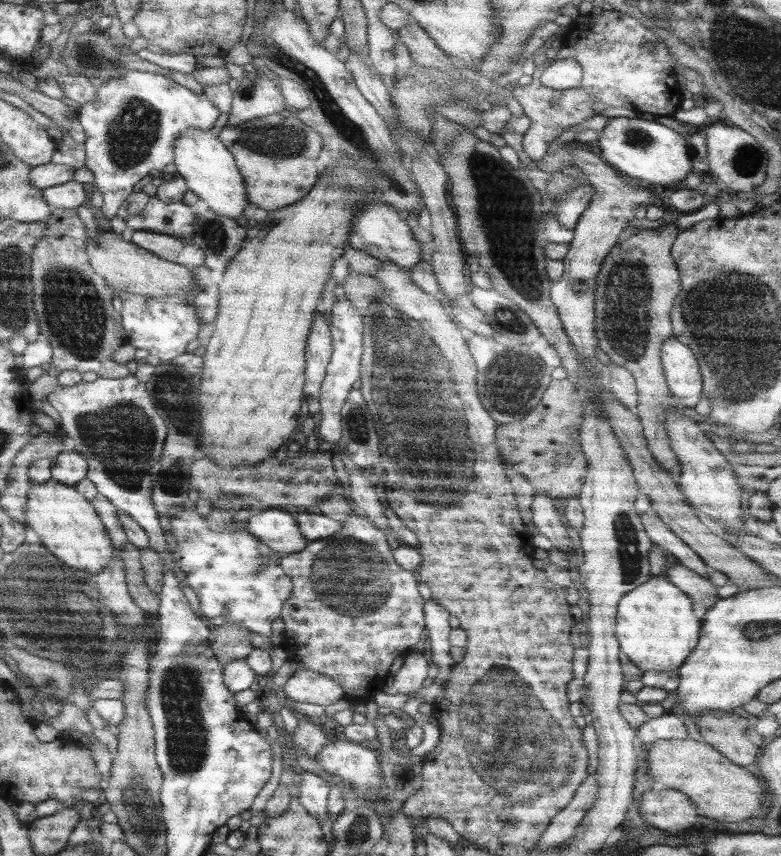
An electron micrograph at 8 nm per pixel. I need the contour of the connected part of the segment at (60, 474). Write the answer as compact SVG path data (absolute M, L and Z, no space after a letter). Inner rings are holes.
M76 451L59 452L51 459L51 479L60 484L75 486L86 478L88 464L85 456Z

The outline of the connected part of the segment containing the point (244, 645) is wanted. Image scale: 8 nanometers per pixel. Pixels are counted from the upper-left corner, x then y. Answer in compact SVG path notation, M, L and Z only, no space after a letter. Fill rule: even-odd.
M236 624L212 627L209 643L221 666L232 660L245 659L255 646L252 644L250 630Z

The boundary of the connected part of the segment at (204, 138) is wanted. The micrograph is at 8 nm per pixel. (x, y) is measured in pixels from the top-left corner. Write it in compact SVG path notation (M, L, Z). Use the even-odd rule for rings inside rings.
M189 130L179 134L174 143L173 163L177 173L185 180L188 190L194 192L200 200L204 200L214 214L235 220L242 216L251 204L234 155L214 133Z

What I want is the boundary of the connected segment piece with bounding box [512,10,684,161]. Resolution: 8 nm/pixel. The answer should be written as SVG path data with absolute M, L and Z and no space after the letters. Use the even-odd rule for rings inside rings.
M603 10L597 17L589 14L584 24L572 22L570 29L564 32L562 37L561 44L556 46L551 56L545 60L545 63L535 68L532 82L526 86L517 85L512 91L514 98L524 108L524 115L531 120L528 130L523 134L523 150L532 161L542 160L547 155L546 151L549 145L563 131L569 130L571 126L596 116L602 110L610 108L610 106L614 106L614 108L629 108L637 112L637 114L648 112L648 114L652 114L655 117L674 116L680 111L679 105L684 93L678 84L677 73L672 67L674 58L662 38L658 37L650 28L644 26L639 19L624 14L624 12ZM644 42L651 42L654 46L653 51L650 53L642 52L640 46ZM563 58L573 58L581 64L583 75L580 84L576 88L569 88L568 90L554 90L542 86L540 77L544 69L547 65L552 64L555 59L560 60Z

